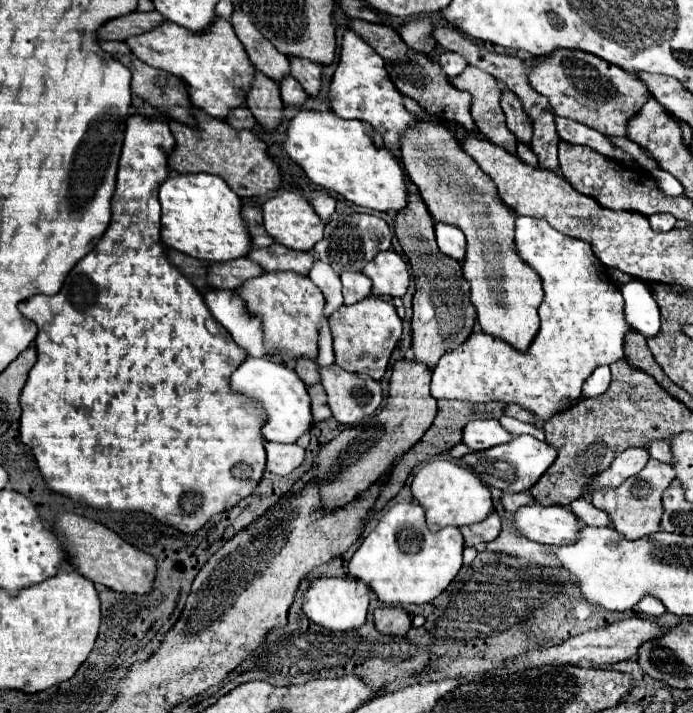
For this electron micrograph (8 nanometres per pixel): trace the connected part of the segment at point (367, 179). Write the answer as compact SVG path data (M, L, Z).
M299 109L295 117L289 119L285 141L281 149L305 171L305 175L319 187L327 191L335 191L343 195L347 201L375 209L375 211L399 211L407 203L407 189L405 189L405 177L399 167L399 161L395 155L391 155L387 149L379 147L375 139L381 139L379 135L373 135L373 129L361 121L355 119L341 119L331 111L307 111Z

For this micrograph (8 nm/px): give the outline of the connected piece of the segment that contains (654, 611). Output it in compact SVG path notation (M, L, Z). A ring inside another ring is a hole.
M645 597L641 599L639 603L639 609L647 615L647 617L661 617L667 609L663 607L663 603L659 599L653 599L653 597Z

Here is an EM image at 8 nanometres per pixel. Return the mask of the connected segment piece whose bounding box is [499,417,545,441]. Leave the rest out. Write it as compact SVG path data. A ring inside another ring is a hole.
M501 417L499 423L501 423L501 427L503 427L505 431L509 431L511 435L531 435L531 437L535 437L535 439L539 439L539 441L545 439L543 429L537 429L537 427L531 425L531 423L523 423L523 421L513 419L513 417Z

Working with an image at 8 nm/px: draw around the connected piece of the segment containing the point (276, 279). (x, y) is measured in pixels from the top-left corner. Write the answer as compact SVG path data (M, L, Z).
M293 271L261 273L259 277L247 279L233 291L233 295L245 301L249 315L261 319L265 347L271 351L271 359L277 359L283 365L291 365L299 357L317 359L319 329L325 319L325 297L309 277Z

